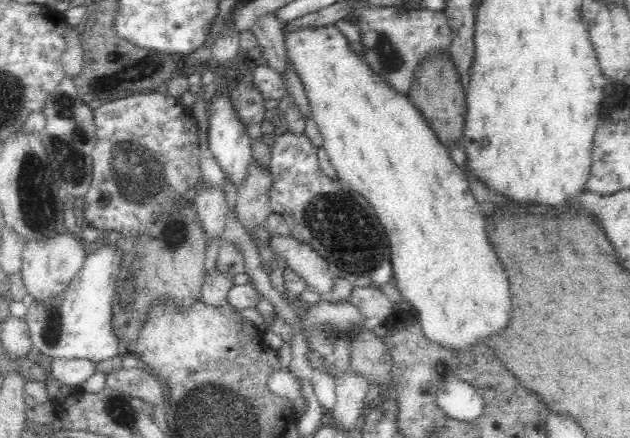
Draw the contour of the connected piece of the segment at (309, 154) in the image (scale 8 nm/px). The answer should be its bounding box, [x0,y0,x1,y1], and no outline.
[269,130,391,288]

